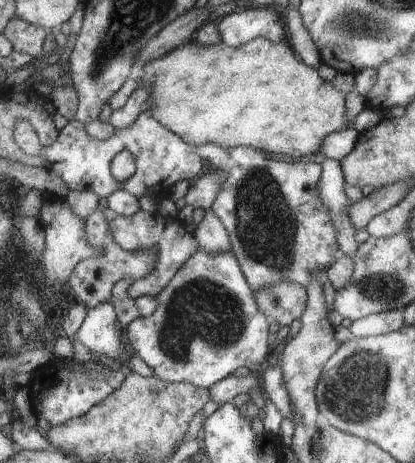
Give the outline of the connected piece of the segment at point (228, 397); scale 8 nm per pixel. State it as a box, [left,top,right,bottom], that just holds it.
[209,372,263,406]

